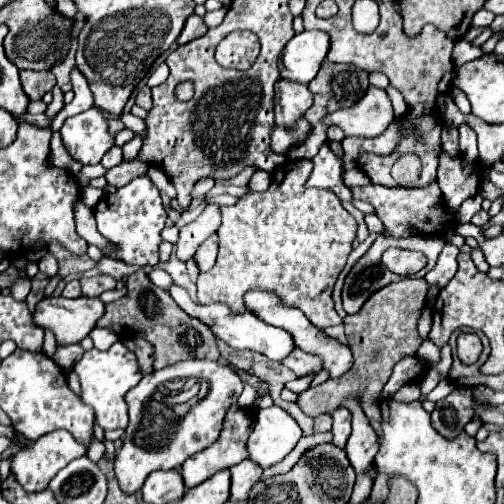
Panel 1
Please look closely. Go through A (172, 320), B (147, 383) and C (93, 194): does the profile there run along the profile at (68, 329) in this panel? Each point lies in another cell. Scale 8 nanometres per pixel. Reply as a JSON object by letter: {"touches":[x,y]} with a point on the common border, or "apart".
{"A":{"touches":[100,316]},"B":"apart","C":"apart"}

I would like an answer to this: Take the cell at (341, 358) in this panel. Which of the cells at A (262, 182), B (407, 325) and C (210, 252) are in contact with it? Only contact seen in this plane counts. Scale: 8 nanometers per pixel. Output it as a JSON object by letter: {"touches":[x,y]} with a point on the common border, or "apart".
{"A":"apart","B":{"touches":[350,368]},"C":"apart"}

